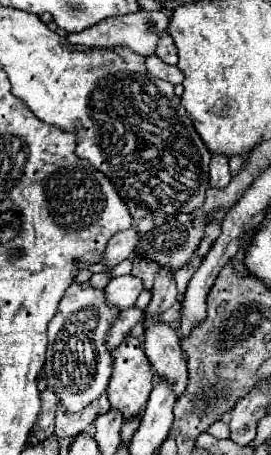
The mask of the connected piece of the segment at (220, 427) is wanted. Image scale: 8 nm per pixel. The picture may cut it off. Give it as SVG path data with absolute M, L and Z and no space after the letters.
M217 421L207 429L207 433L217 437L217 439L227 439L229 437L229 425L225 421Z

